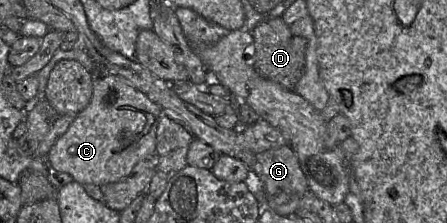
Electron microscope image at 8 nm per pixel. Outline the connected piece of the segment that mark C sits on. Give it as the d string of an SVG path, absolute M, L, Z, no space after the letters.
M104 73L93 76L93 92L90 103L73 120L65 134L53 145L47 155L52 167L68 173L74 181L82 184L103 186L118 182L130 174L141 160L156 158L156 132L163 109L151 101L145 93L116 74Z

